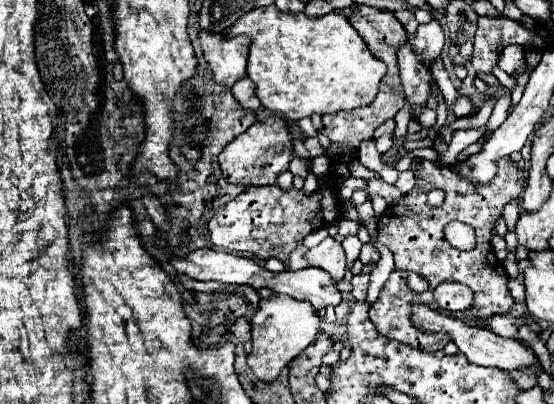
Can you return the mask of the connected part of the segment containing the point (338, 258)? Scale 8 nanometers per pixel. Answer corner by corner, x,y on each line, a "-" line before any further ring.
326,237
320,245
310,249
306,253
306,259
310,261
310,265
328,271
336,281
344,279
346,255
344,255
342,243
338,243
334,237

